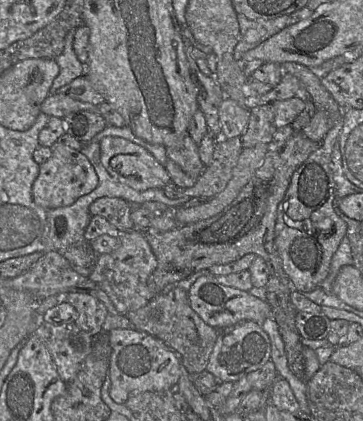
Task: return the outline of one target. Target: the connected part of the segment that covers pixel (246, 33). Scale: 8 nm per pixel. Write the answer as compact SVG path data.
M237 14L240 28L240 38L234 49L236 61L243 59L246 51L259 46L262 42L280 32L287 26L289 15L274 19L249 19L243 14Z

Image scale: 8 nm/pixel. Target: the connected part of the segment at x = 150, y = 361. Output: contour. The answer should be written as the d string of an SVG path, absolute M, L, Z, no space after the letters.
M116 328L109 332L109 342L110 396L116 403L125 404L130 396L141 392L175 390L181 376L181 361L162 340L137 329Z

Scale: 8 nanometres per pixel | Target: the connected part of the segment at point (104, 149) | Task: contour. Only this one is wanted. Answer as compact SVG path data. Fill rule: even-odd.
M107 136L100 141L101 163L117 181L137 191L164 188L170 175L164 165L142 146L125 138Z

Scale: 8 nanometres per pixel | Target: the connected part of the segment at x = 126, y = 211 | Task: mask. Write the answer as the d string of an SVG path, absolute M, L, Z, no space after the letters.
M101 197L95 200L89 208L91 216L99 215L105 218L121 233L133 230L130 203L118 197Z

